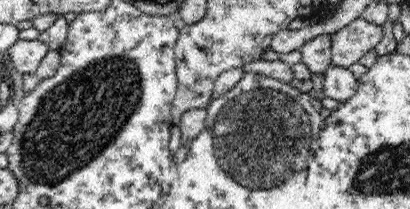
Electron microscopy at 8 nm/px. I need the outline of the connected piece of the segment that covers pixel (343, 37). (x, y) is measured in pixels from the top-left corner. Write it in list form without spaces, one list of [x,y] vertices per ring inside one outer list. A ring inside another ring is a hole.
[[[357,17],[333,35],[331,60],[333,65],[350,67],[370,49],[374,49],[382,40],[384,33],[380,25]]]

